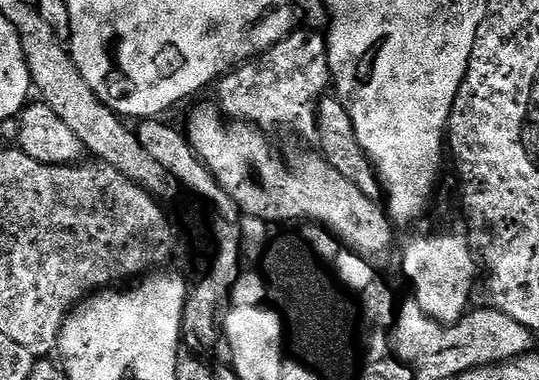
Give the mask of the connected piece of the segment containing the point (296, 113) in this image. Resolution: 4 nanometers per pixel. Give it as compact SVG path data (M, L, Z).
M297 29L278 41L278 45L228 72L219 80L215 91L220 98L218 106L229 120L243 121L261 129L285 127L311 140L316 133L318 105L329 94L331 83L327 38L316 29Z

